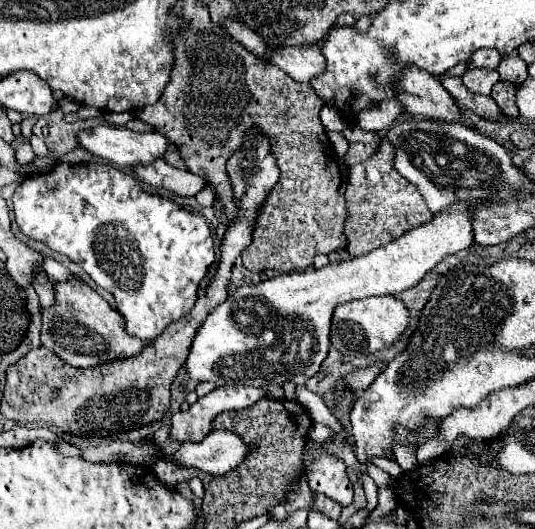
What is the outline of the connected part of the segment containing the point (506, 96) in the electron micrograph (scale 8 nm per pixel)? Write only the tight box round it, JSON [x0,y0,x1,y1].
[491,82,519,118]

